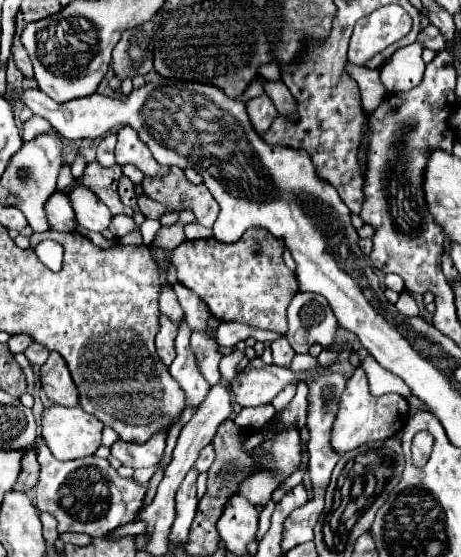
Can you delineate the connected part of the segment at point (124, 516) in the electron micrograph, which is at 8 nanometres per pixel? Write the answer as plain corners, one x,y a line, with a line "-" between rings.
43,437
37,439
35,451
37,461
41,463
41,479
37,483
35,505
39,511
47,511
57,519
59,533
71,531
103,537
115,527
133,523
139,517
139,511
145,505
147,487
139,485
133,477
119,477
107,459
91,455
75,461
59,461
45,447

